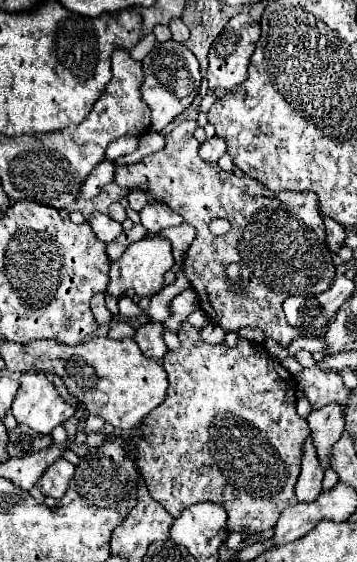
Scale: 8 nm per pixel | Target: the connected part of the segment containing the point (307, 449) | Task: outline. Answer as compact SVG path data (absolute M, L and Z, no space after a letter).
M309 437L303 443L303 455L301 455L301 473L295 485L295 495L299 501L313 501L321 493L321 481L323 481L323 469L315 455L313 439Z

